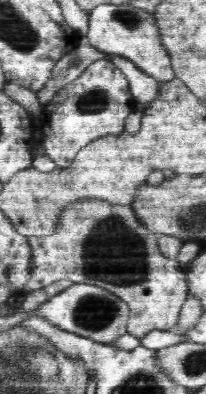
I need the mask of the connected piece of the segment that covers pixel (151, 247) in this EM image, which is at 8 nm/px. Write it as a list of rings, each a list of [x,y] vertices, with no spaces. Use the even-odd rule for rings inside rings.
[[[85,198],[73,201],[60,213],[53,235],[29,237],[31,246],[31,279],[22,289],[33,292],[61,280],[101,288],[128,303],[130,316],[127,334],[139,340],[150,331],[167,331],[175,327],[188,298],[188,280],[179,263],[164,256],[158,247],[158,237],[138,219],[133,204],[113,204],[107,200]]]

